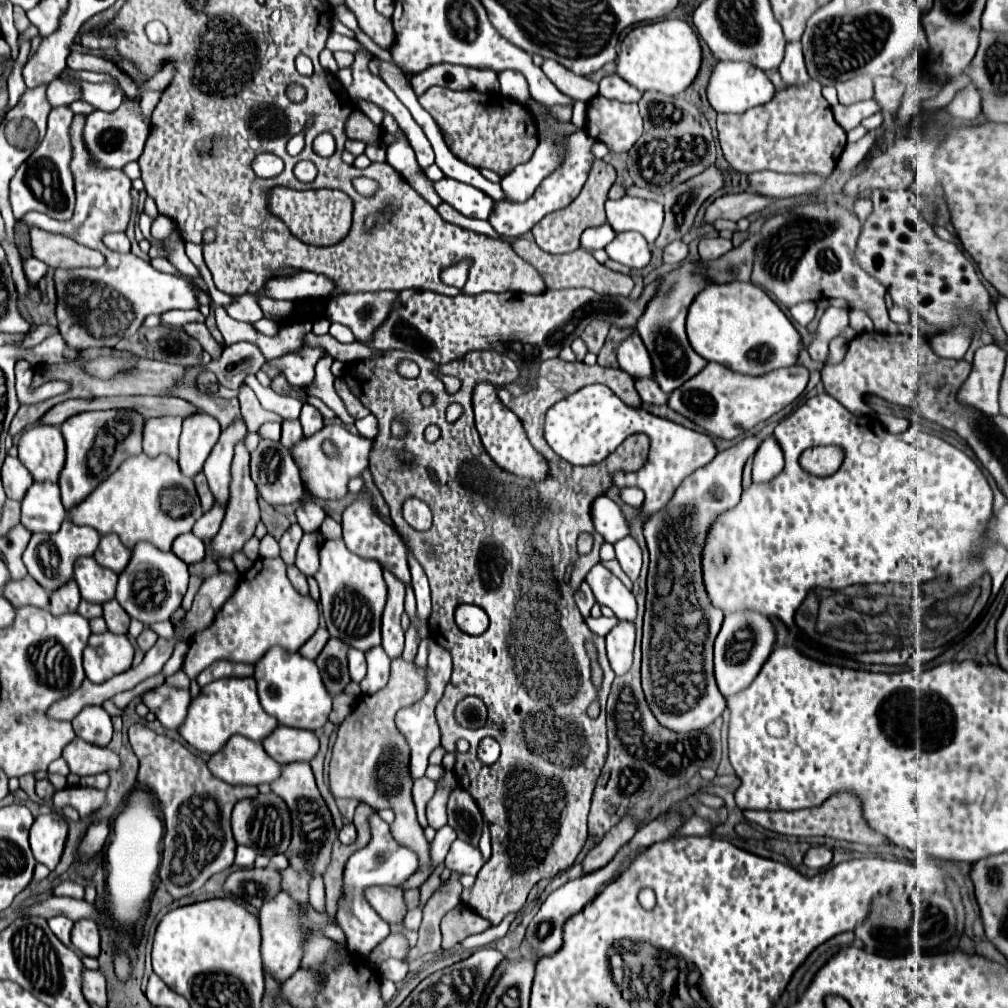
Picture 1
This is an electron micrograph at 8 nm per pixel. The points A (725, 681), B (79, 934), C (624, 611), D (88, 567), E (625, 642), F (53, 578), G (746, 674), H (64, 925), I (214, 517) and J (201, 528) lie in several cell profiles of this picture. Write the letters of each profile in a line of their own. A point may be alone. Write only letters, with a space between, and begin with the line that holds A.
A G
B
C
D
E
F
H
I J

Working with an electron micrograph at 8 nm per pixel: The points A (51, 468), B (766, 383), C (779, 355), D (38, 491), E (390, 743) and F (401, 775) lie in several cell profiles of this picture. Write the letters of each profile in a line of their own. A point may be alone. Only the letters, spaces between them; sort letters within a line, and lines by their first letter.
A
B
C
D
E F

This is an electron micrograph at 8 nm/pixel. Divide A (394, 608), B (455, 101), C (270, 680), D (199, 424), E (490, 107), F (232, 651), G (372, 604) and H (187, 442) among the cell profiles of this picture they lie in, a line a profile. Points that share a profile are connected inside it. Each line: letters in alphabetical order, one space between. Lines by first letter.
A
B E
C
D H
F
G

